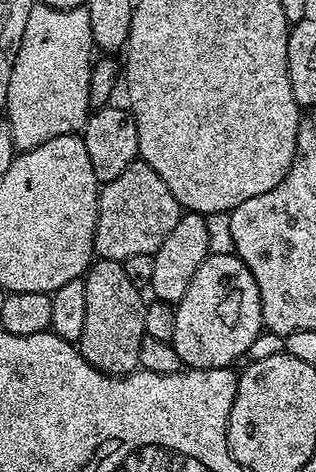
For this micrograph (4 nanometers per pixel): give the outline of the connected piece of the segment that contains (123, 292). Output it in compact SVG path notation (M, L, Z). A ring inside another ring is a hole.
M99 259L86 271L87 315L78 347L86 360L102 373L121 376L133 373L139 365L139 348L145 338L144 312L147 299L123 272L118 261Z

